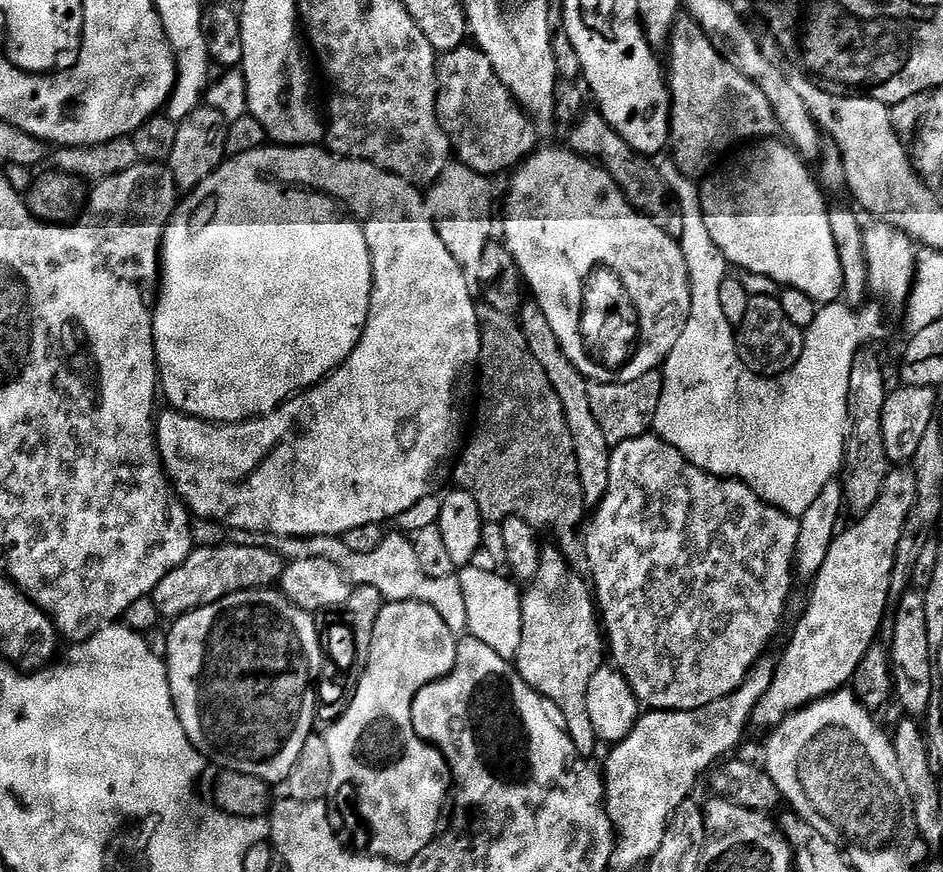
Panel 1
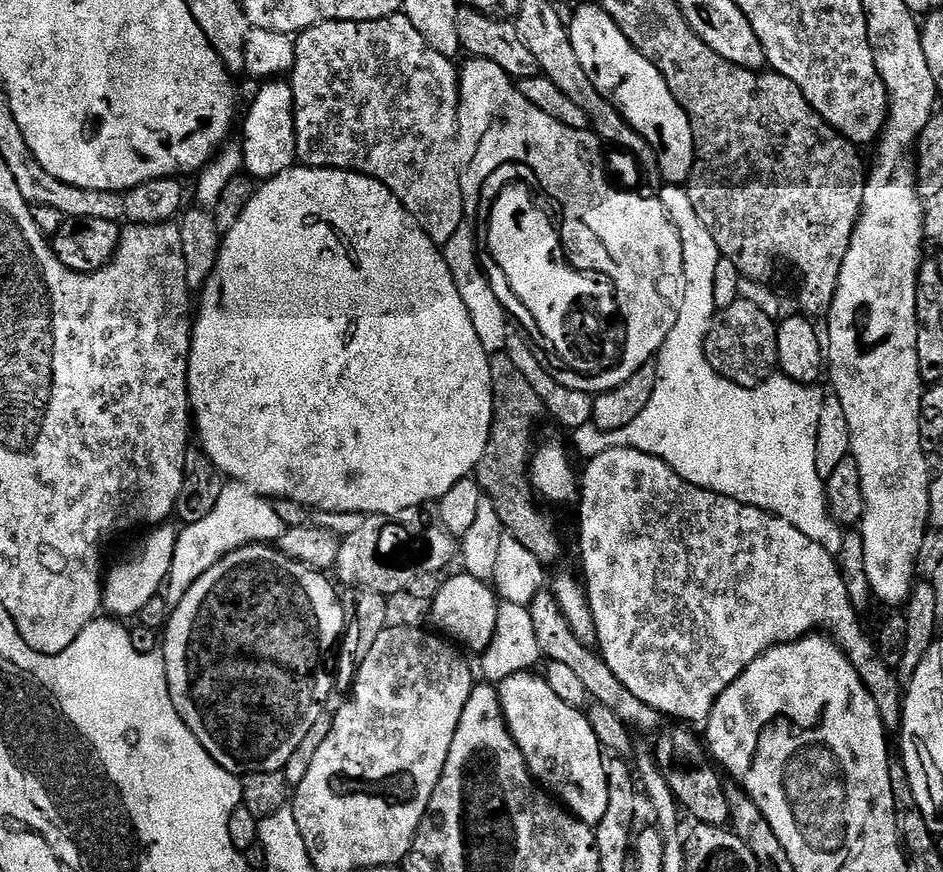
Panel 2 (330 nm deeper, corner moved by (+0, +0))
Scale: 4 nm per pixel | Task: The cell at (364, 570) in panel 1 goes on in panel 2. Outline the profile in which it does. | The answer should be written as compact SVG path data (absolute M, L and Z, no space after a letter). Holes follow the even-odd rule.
M235 482L225 483L218 496L218 503L210 514L200 522L185 525L177 533L174 559L164 590L168 606L173 608L182 602L190 586L224 556L246 545L278 542L285 530L285 523L275 513L271 501Z

